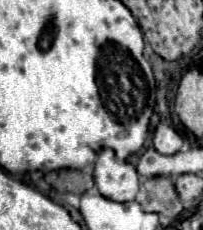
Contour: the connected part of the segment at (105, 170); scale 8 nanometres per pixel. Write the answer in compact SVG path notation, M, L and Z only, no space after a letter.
M105 148L99 154L93 170L93 180L97 192L115 202L131 202L139 192L137 170L127 162L119 162L111 148Z

